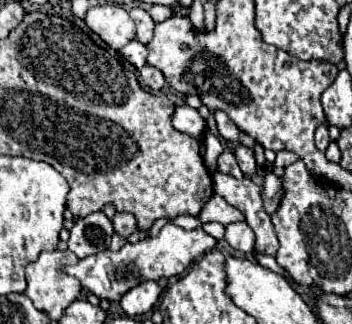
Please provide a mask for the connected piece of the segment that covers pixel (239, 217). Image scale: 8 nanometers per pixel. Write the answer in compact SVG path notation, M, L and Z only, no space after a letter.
M217 193L205 203L203 211L201 211L197 217L199 217L201 223L217 221L217 223L221 223L223 227L227 227L229 223L235 223L235 221L245 221L243 213L241 213L239 209L231 207L231 205L229 205L221 195L217 195Z

